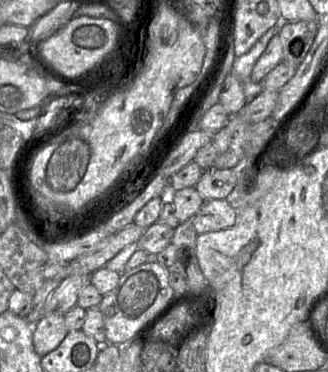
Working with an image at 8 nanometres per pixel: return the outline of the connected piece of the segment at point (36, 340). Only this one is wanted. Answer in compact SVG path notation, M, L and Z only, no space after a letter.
M50 313L43 315L33 326L33 346L39 356L56 349L67 335L64 315Z

